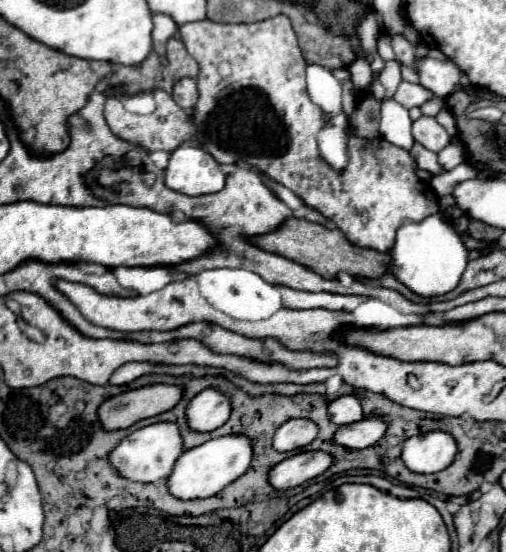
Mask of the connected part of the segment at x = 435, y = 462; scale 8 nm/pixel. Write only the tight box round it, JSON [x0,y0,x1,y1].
[402,432,456,474]

